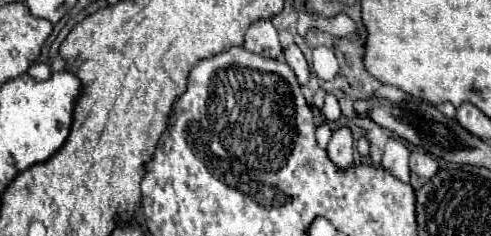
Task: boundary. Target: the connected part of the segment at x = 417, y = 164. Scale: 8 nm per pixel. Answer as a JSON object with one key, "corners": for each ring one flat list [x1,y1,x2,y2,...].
{"corners":[[412,152,412,156,410,156,410,170,416,176,420,176,420,178,430,180,438,172,438,164,436,164,436,160,430,154]]}

